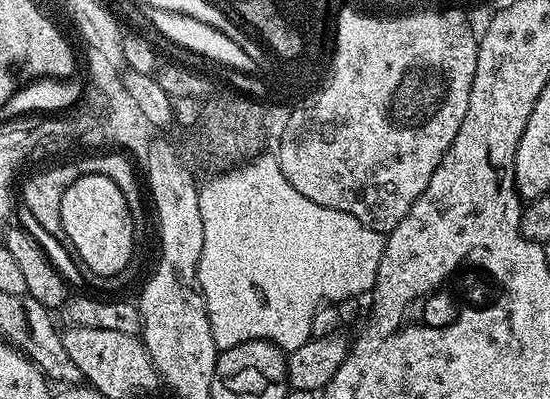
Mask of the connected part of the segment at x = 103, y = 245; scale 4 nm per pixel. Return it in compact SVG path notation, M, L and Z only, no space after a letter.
M84 175L63 193L63 229L69 238L68 246L75 252L76 258L83 264L84 270L93 275L117 275L133 259L133 227L135 215L129 211L128 201L123 197L119 185L105 176Z

